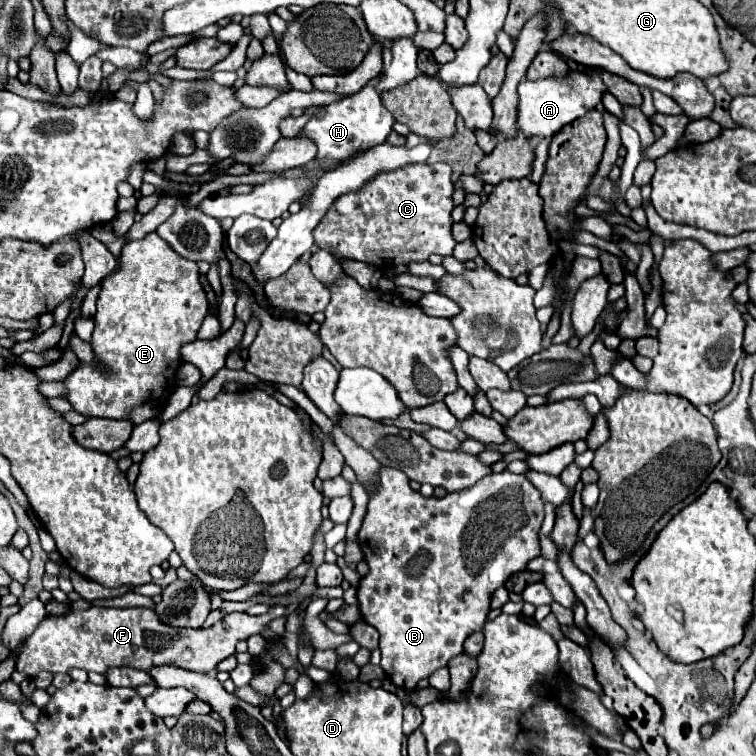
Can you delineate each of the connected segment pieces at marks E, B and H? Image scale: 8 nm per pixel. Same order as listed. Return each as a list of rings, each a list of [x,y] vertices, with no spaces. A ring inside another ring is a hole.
[[[156,232],[146,234],[142,240],[132,240],[122,248],[116,270],[102,280],[96,308],[96,328],[92,332],[94,362],[80,362],[62,380],[66,400],[86,418],[100,416],[114,420],[130,420],[130,412],[144,402],[164,406],[168,396],[178,386],[176,372],[182,364],[180,350],[184,344],[198,338],[198,328],[210,308],[206,292],[200,284],[198,264],[180,258]]]
[[[380,468],[378,480],[376,480],[376,490],[370,490],[368,496],[368,512],[364,516],[362,528],[358,532],[358,544],[364,552],[364,560],[370,566],[370,572],[360,580],[358,584],[358,606],[360,606],[360,614],[362,618],[374,626],[380,632],[380,652],[382,652],[382,662],[380,666],[384,668],[386,676],[402,690],[414,690],[416,684],[422,678],[428,678],[430,674],[434,674],[438,668],[444,668],[448,664],[450,658],[462,654],[462,644],[464,640],[476,632],[484,628],[486,616],[490,612],[490,598],[494,594],[496,588],[504,586],[504,582],[508,580],[508,576],[522,572],[526,568],[526,564],[540,556],[540,544],[538,544],[538,532],[544,520],[544,500],[540,496],[540,492],[522,476],[522,474],[510,474],[510,472],[500,472],[500,474],[488,474],[482,480],[478,480],[474,486],[460,490],[460,492],[452,492],[446,494],[444,498],[424,498],[420,492],[414,492],[408,484],[408,478],[404,474],[400,474],[400,470],[394,468]]]
[[[382,76],[372,78],[360,92],[328,104],[320,116],[310,118],[310,122],[302,128],[304,134],[310,140],[316,142],[316,146],[318,146],[318,156],[316,158],[320,162],[324,162],[326,168],[330,168],[334,162],[346,160],[352,152],[356,152],[360,148],[366,150],[366,148],[372,148],[376,144],[382,144],[386,140],[386,136],[392,132],[394,118],[382,106],[380,96],[376,92],[376,86],[380,84],[380,78]]]

